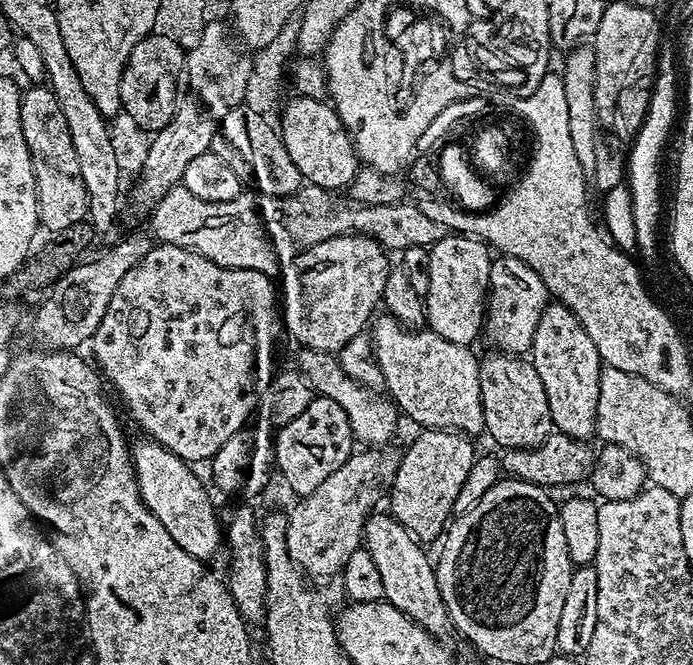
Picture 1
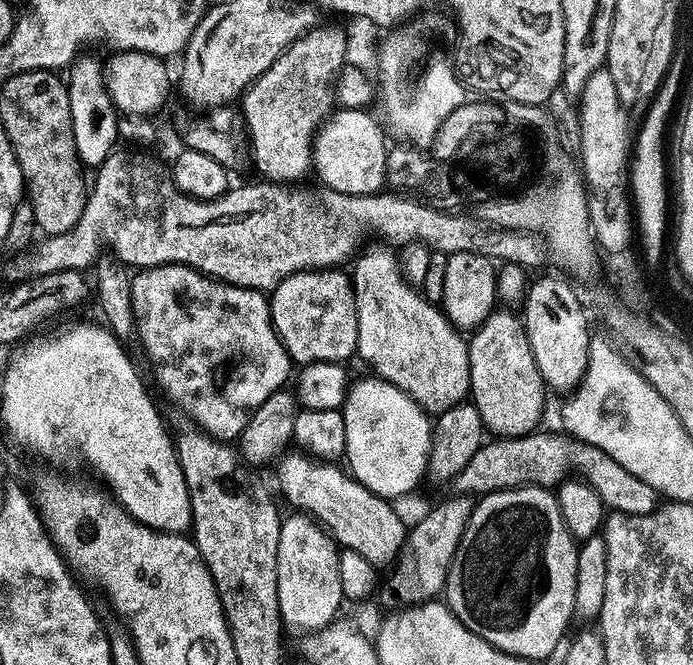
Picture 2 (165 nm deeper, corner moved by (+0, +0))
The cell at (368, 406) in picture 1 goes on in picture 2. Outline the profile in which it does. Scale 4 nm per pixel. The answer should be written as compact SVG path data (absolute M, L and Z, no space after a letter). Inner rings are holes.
M371 378L372 380L362 380L358 384L353 383L348 391L348 397L344 399L343 414L346 422L346 446L344 447L344 456L348 460L347 467L350 469L350 475L353 480L362 485L363 488L369 488L376 496L383 498L393 498L392 496L404 496L407 492L412 492L420 484L420 479L426 476L428 472L428 458L432 453L432 433L434 431L433 421L429 413L425 412L416 401L412 400L398 386L388 384L385 380Z

